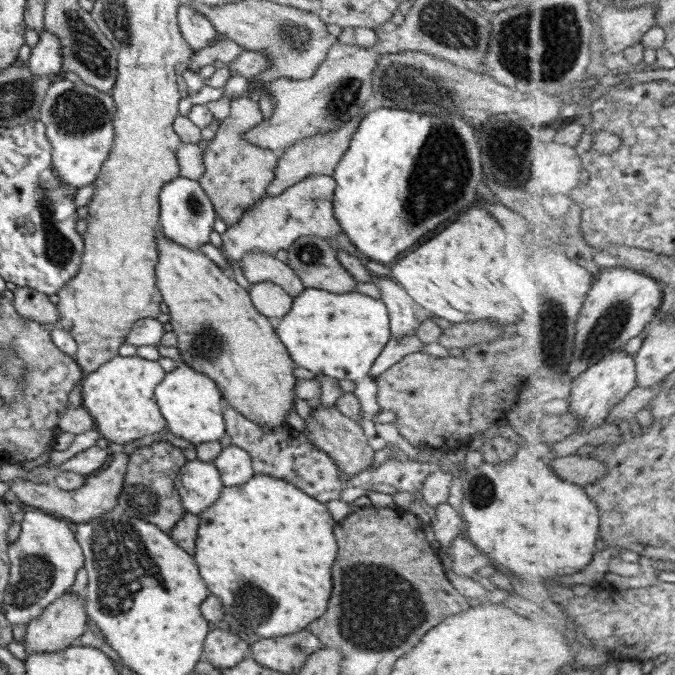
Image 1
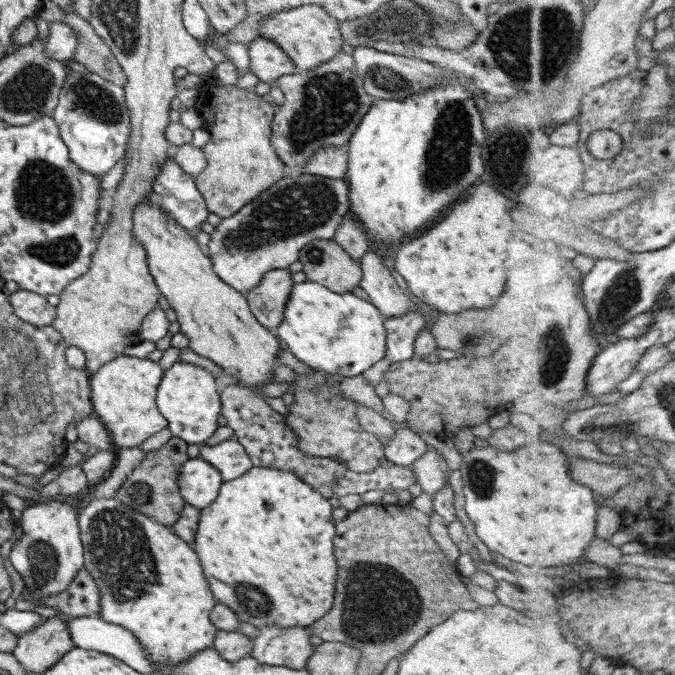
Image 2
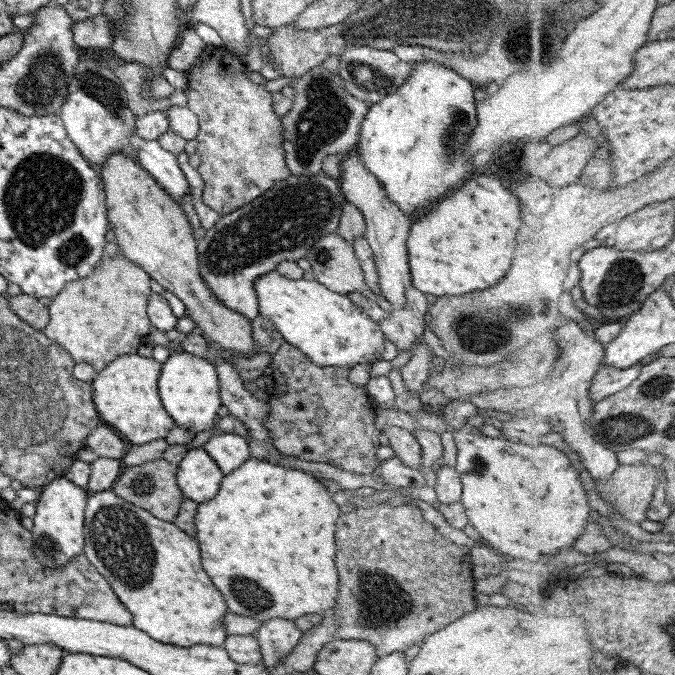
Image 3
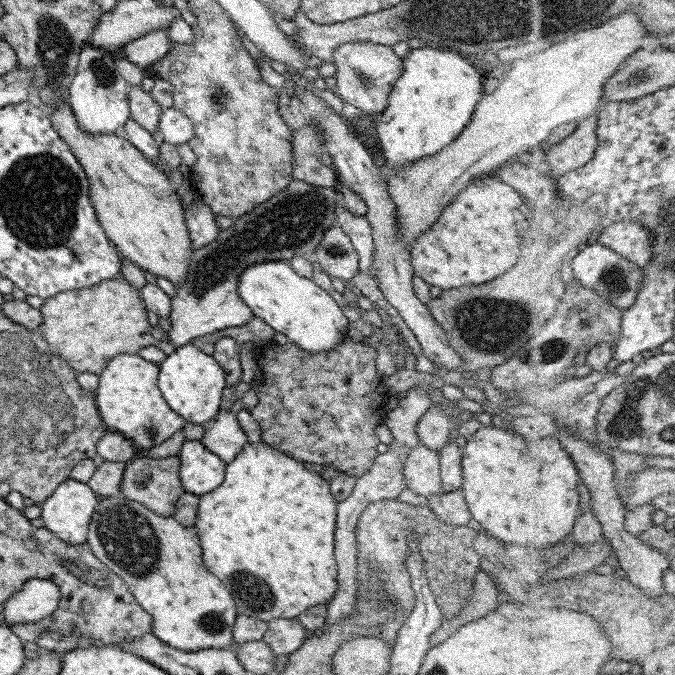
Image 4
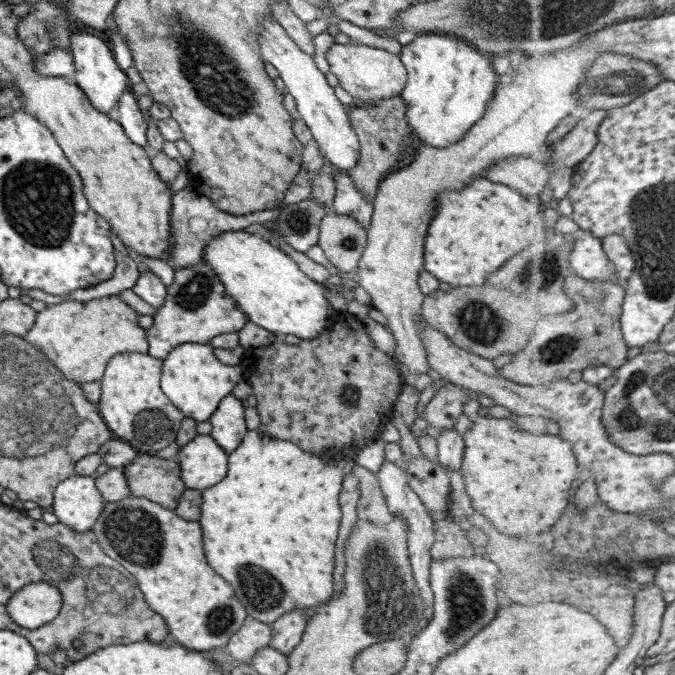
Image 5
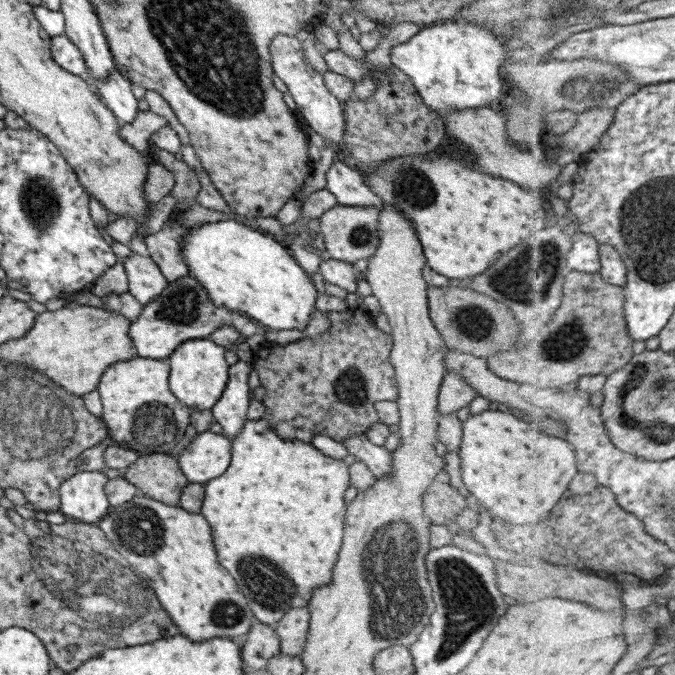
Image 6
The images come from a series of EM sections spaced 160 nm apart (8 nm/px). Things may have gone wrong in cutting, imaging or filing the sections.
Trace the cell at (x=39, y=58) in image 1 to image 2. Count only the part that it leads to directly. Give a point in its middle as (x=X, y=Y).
(x=61, y=42)

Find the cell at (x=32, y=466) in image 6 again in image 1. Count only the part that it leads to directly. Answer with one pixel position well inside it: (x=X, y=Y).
(x=12, y=385)

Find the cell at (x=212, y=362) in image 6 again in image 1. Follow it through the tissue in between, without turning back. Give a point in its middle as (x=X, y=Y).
(x=190, y=402)

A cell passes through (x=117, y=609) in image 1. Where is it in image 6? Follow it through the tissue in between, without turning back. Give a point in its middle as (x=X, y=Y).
(x=176, y=549)

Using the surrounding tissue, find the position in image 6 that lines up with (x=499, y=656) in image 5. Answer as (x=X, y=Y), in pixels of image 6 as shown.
(x=499, y=656)

